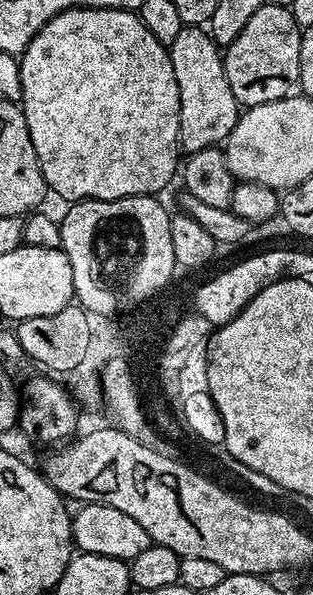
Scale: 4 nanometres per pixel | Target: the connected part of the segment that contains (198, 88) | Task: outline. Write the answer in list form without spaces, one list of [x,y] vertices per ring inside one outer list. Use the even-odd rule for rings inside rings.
[[[183,25],[180,36],[168,44],[172,68],[176,72],[176,84],[180,88],[180,128],[178,129],[179,147],[187,155],[200,152],[204,148],[221,147],[227,136],[236,128],[240,107],[232,88],[228,85],[228,76],[224,72],[223,51],[217,42],[201,26]]]

